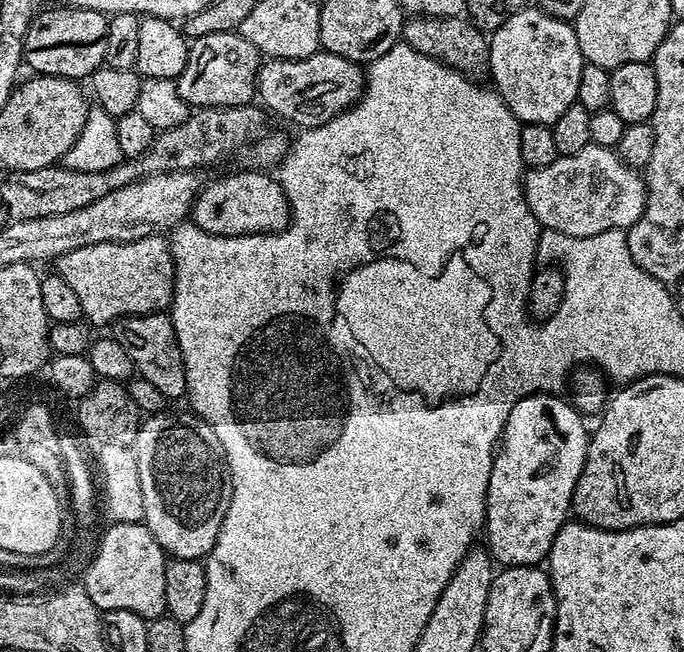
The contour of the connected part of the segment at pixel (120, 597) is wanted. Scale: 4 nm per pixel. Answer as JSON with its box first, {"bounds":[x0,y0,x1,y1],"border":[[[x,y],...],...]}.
{"bounds":[82,522,166,620],"border":[[[142,522],[139,524],[113,523],[108,533],[101,535],[98,547],[91,563],[83,569],[84,581],[82,587],[85,594],[94,602],[94,606],[109,612],[110,610],[134,610],[134,614],[153,620],[155,616],[165,615],[166,606],[166,553],[164,547],[150,534],[148,527]]]}

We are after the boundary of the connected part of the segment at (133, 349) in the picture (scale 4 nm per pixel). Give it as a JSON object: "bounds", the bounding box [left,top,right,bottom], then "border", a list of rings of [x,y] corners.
{"bounds":[110,311,187,401],"border":[[[158,311],[148,312],[145,316],[122,316],[111,325],[110,331],[111,339],[117,340],[122,350],[130,354],[132,367],[139,379],[150,382],[169,401],[185,395],[187,384],[184,360],[181,358],[171,315]]]}

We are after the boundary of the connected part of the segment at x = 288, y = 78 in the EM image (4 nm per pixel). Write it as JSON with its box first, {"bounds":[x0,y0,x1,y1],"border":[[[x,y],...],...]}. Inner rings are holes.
{"bounds":[256,50,366,129],"border":[[[323,50],[301,60],[265,59],[256,75],[256,96],[269,113],[277,112],[284,120],[300,124],[301,129],[317,128],[347,112],[366,91],[363,67],[338,54]]]}

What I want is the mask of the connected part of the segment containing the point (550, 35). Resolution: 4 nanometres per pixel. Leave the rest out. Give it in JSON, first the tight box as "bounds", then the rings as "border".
{"bounds":[488,6,586,126],"border":[[[536,6],[522,8],[506,18],[506,22],[502,22],[502,26],[498,26],[498,30],[491,33],[488,41],[488,72],[492,76],[491,83],[503,98],[505,106],[524,124],[550,126],[566,109],[576,103],[578,78],[582,74],[584,63],[586,61],[578,46],[575,27],[567,20],[546,15]]]}

